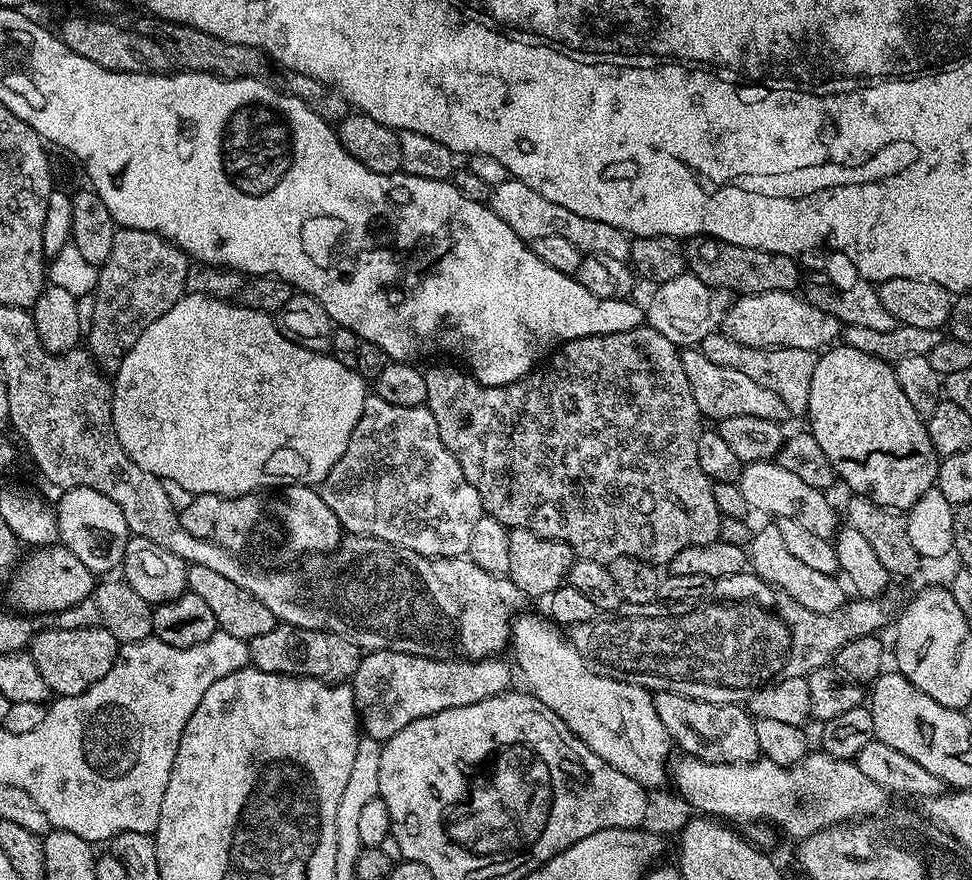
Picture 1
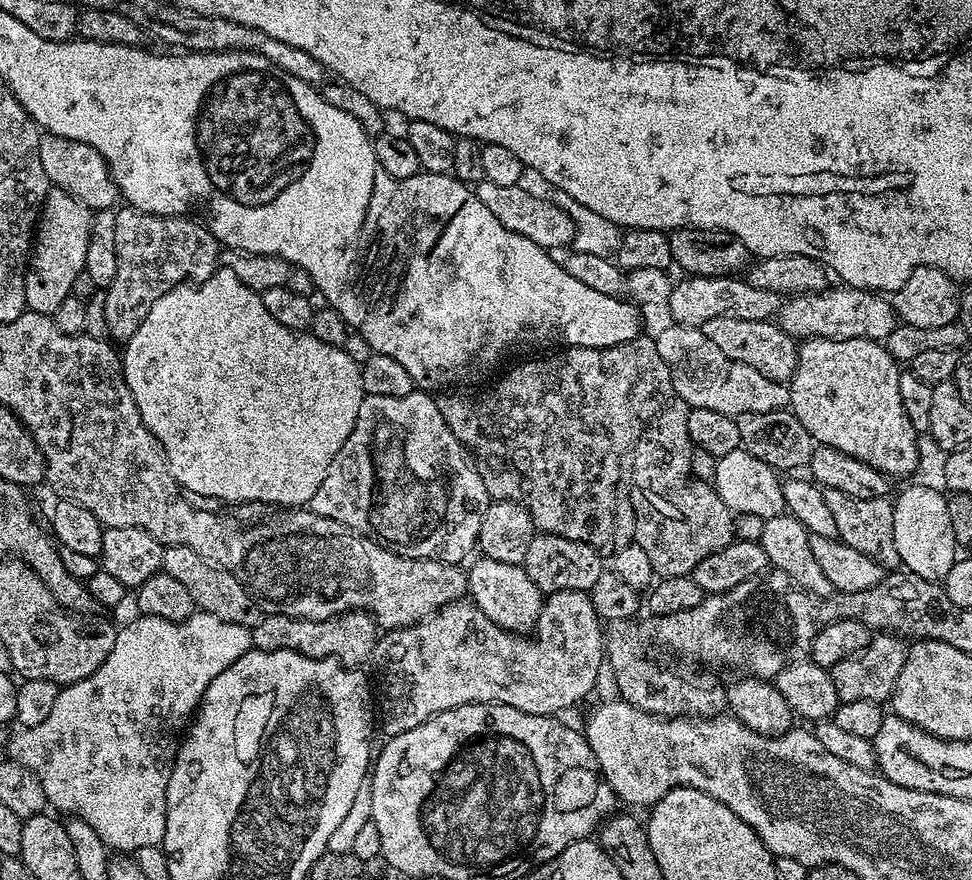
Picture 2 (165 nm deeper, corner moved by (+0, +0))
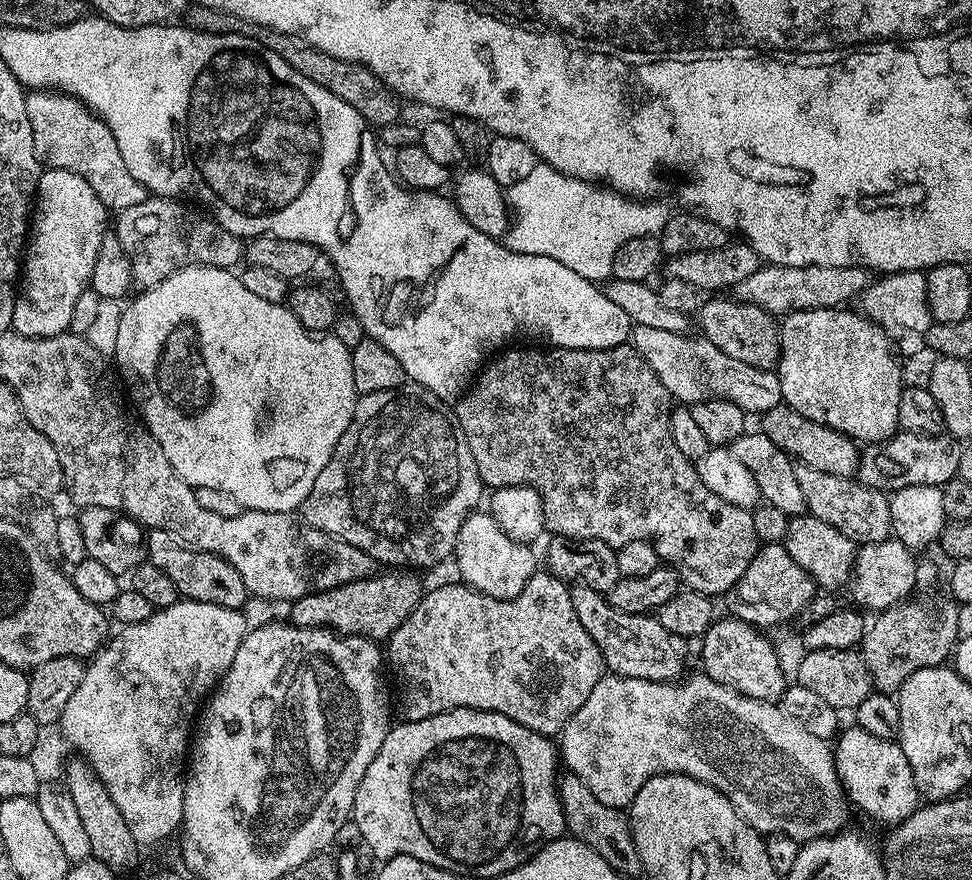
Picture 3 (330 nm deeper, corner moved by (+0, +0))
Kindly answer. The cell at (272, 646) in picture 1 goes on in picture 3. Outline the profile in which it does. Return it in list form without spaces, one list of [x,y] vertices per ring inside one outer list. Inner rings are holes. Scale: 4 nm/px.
[[[384,570],[381,576],[373,574],[365,580],[355,580],[342,586],[334,586],[330,590],[311,592],[287,605],[287,619],[296,628],[330,628],[342,636],[364,636],[367,640],[384,642],[394,634],[394,630],[398,630],[398,626],[402,626],[402,622],[406,622],[406,618],[410,618],[410,614],[424,597],[426,585],[416,576],[419,575],[412,570]]]

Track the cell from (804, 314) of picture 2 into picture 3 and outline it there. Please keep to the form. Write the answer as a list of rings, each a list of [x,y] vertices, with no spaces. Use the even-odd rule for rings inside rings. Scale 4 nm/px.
[[[889,272],[873,279],[858,297],[858,308],[876,323],[905,353],[925,347],[928,331],[934,323],[926,298],[927,275],[924,272]]]

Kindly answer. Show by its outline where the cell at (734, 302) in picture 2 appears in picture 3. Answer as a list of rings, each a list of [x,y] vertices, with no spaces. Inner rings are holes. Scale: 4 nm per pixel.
[[[768,264],[754,270],[750,278],[738,282],[730,289],[731,295],[742,302],[762,306],[772,316],[783,318],[789,312],[811,308],[838,308],[855,301],[868,287],[870,273],[867,268],[835,268],[834,266],[782,266]]]

